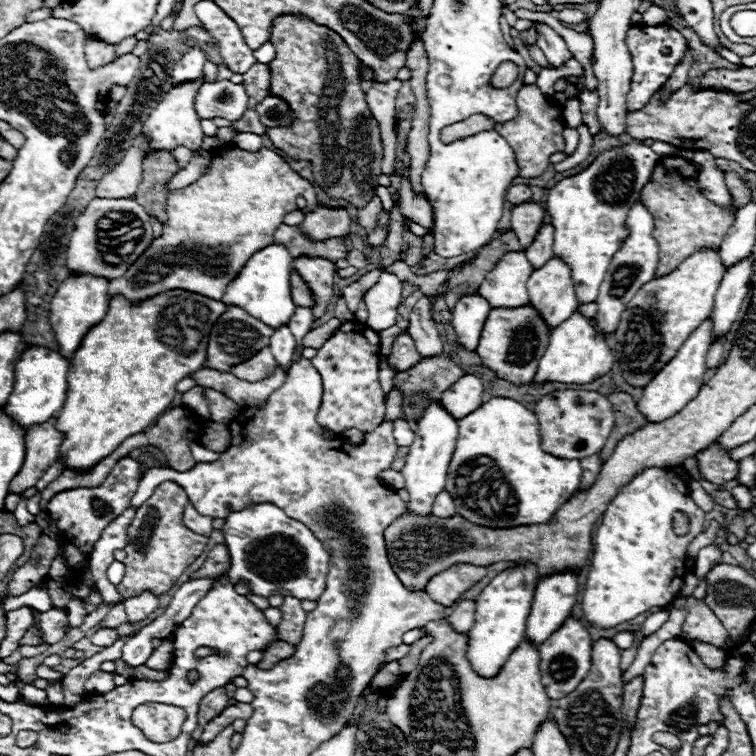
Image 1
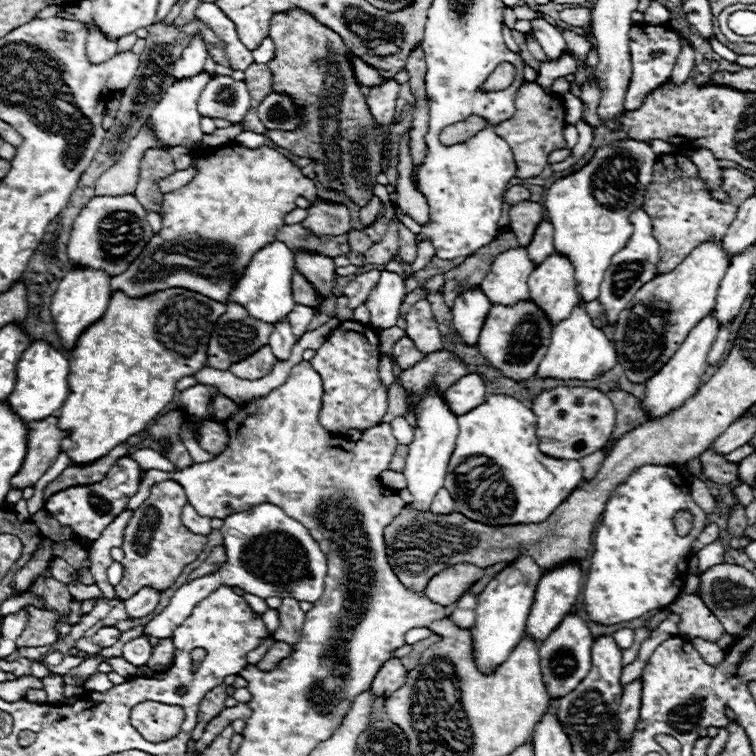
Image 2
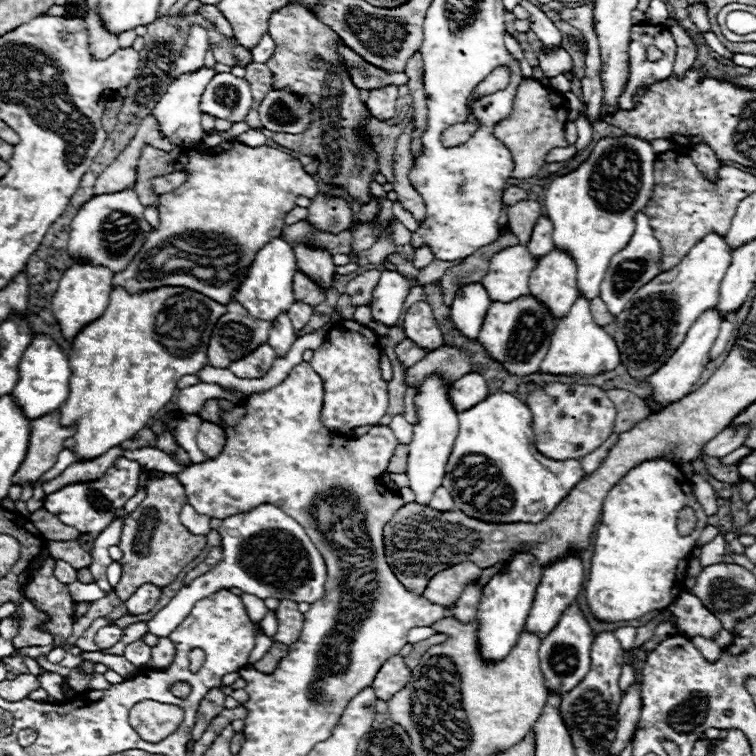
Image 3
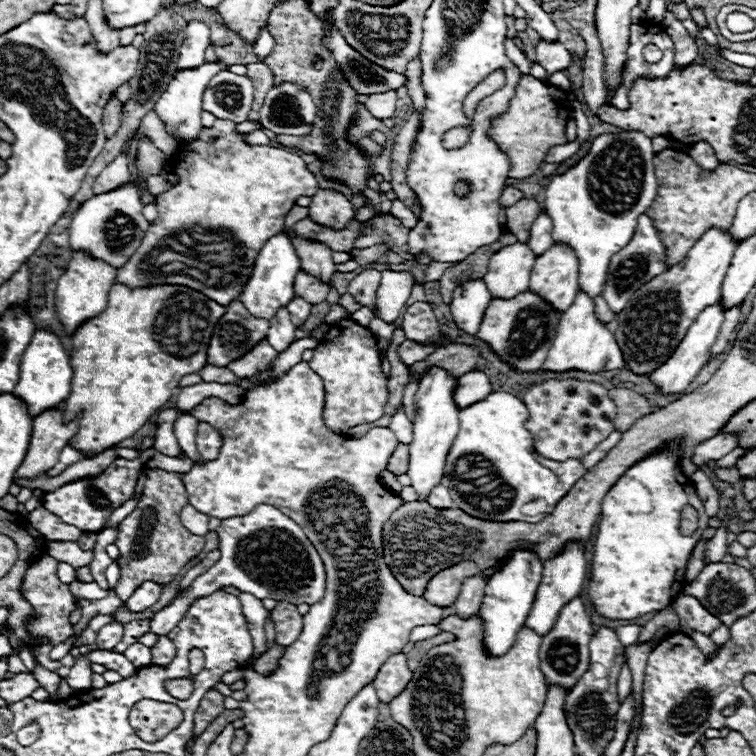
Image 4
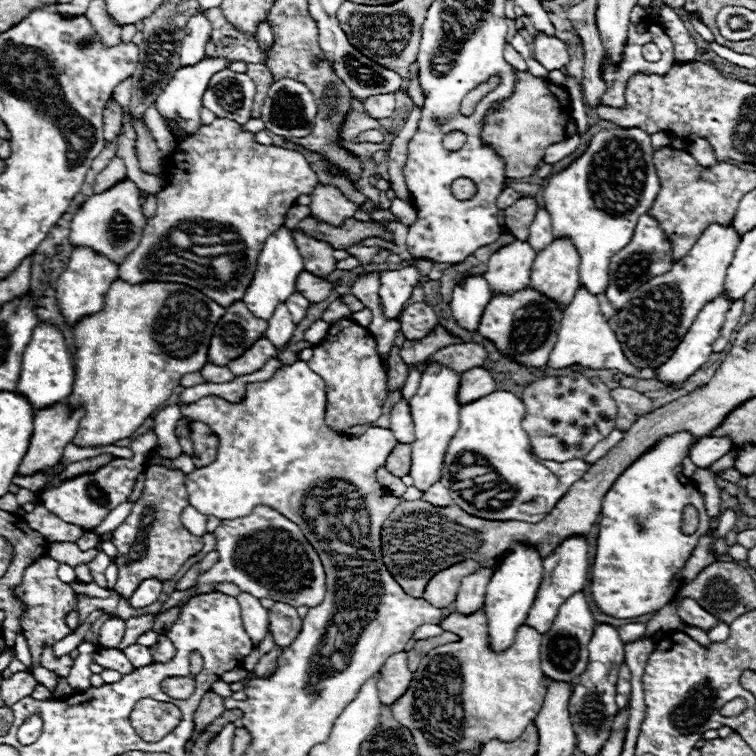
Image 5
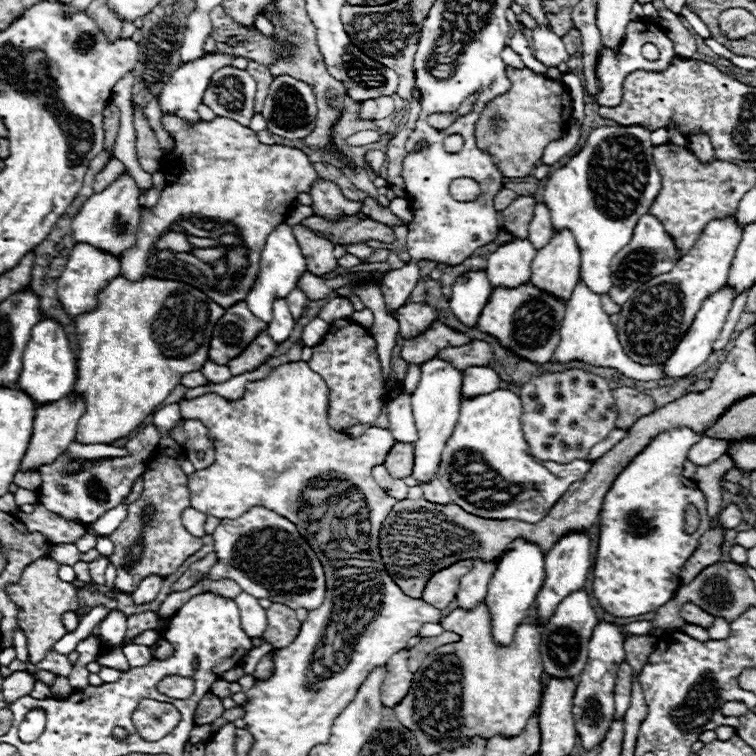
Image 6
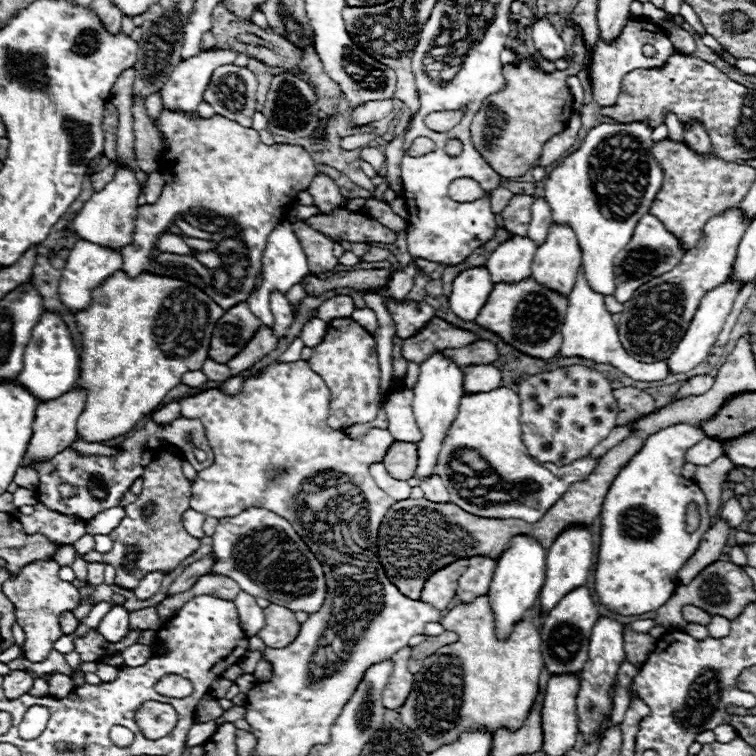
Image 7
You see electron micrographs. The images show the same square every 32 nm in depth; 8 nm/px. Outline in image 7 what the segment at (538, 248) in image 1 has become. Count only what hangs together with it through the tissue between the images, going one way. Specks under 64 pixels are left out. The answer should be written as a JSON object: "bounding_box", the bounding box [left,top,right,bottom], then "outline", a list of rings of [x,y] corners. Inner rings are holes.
{"bounding_box":[528,198,552,246],"outline":[[[534,198],[532,202],[532,220],[528,226],[528,236],[540,246],[548,234],[548,226],[552,222],[552,210],[544,198]]]}

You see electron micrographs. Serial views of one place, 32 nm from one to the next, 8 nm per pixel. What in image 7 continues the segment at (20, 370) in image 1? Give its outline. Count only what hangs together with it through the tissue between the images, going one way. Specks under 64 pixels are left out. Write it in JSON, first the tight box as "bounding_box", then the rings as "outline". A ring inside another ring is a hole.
{"bounding_box":[18,312,80,400],"outline":[[[44,312],[44,318],[40,318],[36,330],[32,330],[32,342],[28,342],[28,350],[24,350],[24,370],[18,374],[18,382],[24,384],[38,400],[52,400],[72,390],[78,378],[80,356],[66,322],[54,312]]]}

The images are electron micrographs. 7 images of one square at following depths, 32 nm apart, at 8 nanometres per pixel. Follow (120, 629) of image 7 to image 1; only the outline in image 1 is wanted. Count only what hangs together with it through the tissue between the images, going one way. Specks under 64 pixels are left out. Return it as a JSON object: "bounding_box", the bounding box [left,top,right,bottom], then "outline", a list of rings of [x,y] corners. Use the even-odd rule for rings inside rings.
{"bounding_box":[90,628,118,648],"outline":[[[100,628],[90,640],[92,640],[94,646],[106,648],[106,646],[112,646],[118,640],[118,632],[114,628]]]}

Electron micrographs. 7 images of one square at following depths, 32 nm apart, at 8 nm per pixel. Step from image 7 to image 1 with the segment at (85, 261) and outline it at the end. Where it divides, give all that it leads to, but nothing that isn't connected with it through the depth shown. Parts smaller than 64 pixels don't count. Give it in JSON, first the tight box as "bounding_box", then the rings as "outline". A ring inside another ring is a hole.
{"bounding_box":[50,274,108,358],"outline":[[[70,274],[64,282],[60,282],[60,286],[58,286],[58,290],[50,302],[50,324],[52,324],[52,330],[54,330],[56,340],[60,344],[60,354],[70,358],[76,352],[76,348],[80,346],[82,336],[92,328],[92,324],[98,324],[104,318],[106,310],[108,310],[108,280],[104,276]]]}

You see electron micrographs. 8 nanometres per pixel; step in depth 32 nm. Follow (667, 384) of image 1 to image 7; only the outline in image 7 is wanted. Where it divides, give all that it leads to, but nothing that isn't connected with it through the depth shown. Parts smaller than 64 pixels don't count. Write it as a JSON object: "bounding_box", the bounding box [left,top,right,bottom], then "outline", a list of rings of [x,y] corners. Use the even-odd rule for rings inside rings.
{"bounding_box":[668,280,742,374],"outline":[[[726,280],[724,284],[716,286],[714,290],[710,290],[708,294],[702,296],[698,310],[696,310],[696,314],[694,314],[694,318],[692,318],[692,322],[690,322],[686,334],[684,334],[684,338],[680,340],[680,346],[676,346],[676,350],[668,358],[668,366],[670,366],[672,374],[692,370],[694,366],[698,366],[708,356],[708,350],[714,346],[714,342],[716,342],[716,338],[718,338],[718,334],[720,334],[720,330],[722,330],[722,326],[724,326],[724,322],[726,322],[726,318],[728,318],[728,314],[732,310],[732,304],[734,304],[736,296],[740,294],[740,290],[742,288],[740,288],[738,282]]]}

